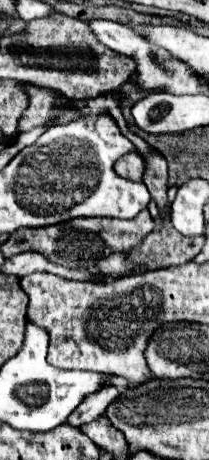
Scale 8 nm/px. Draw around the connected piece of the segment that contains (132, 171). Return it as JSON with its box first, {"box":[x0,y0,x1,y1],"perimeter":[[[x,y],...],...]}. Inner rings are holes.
{"box":[114,152,144,180],"perimeter":[[[130,152],[130,154],[124,154],[122,158],[118,158],[118,162],[114,162],[114,170],[122,176],[122,178],[128,178],[128,180],[142,180],[142,174],[144,174],[144,158],[138,156],[136,152]]]}

